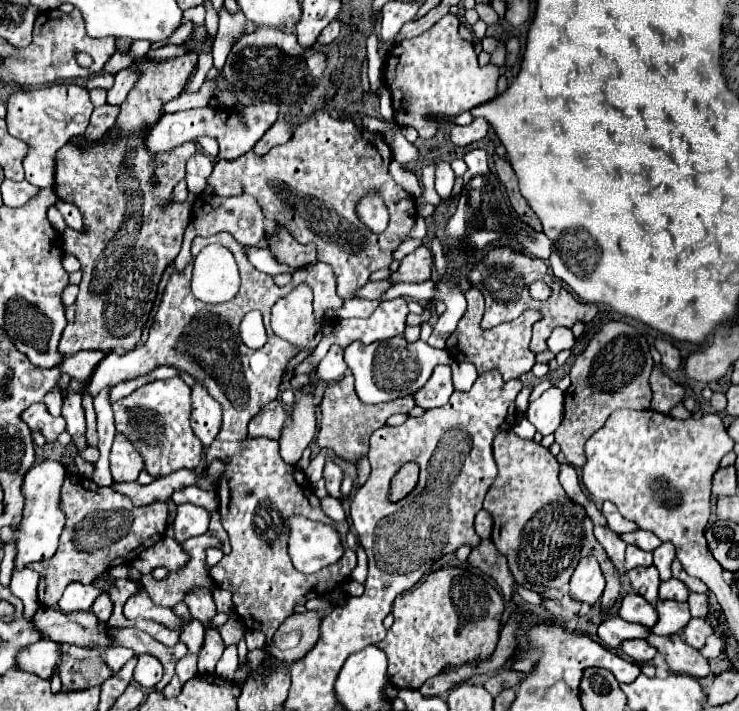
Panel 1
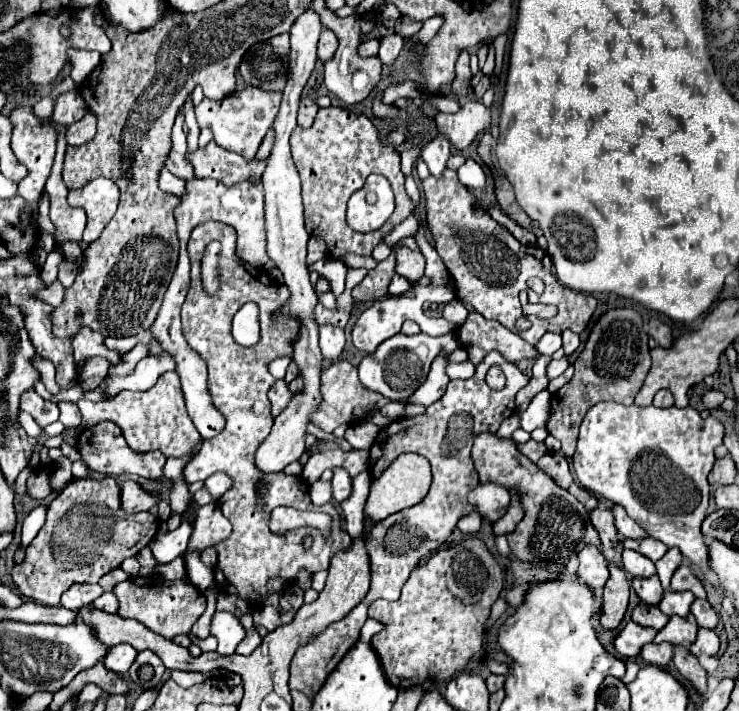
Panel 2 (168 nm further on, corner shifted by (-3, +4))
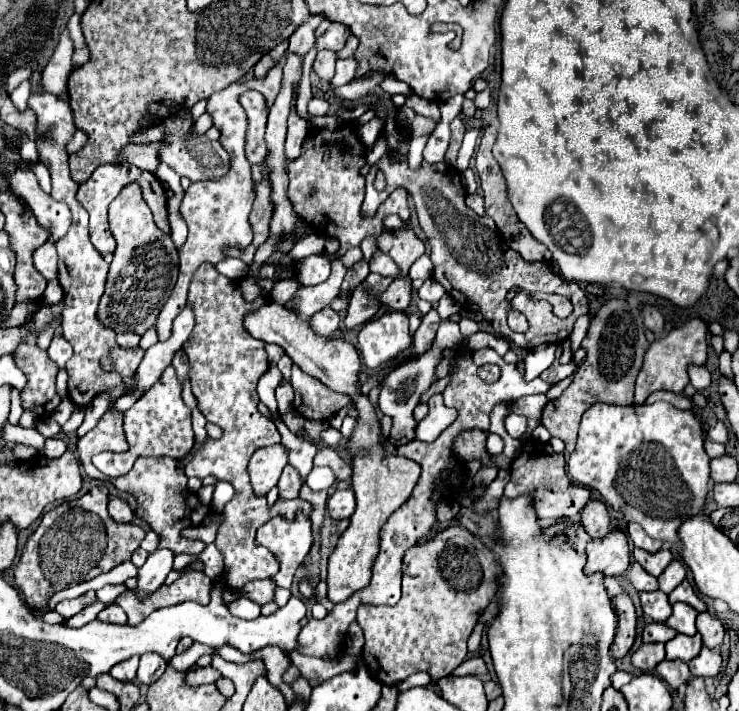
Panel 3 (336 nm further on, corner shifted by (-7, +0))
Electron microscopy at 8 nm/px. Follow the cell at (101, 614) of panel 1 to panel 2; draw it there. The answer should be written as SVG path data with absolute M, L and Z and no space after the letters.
M103 593L101 597L95 599L93 603L97 609L107 611L107 613L117 613L117 597L113 593Z

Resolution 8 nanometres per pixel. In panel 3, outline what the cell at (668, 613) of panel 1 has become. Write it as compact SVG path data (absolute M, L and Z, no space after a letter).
M699 633L693 635L693 637L677 635L677 637L673 637L671 641L665 643L667 659L669 661L679 659L679 661L685 661L685 663L691 661L691 659L695 659L701 653L701 647L703 647L703 643L701 643L701 635Z

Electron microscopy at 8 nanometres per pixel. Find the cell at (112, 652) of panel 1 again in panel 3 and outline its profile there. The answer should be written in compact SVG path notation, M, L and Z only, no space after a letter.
M131 657L131 659L125 659L123 663L117 663L109 675L113 675L117 681L133 681L135 675L137 675L137 663L139 663L139 657Z

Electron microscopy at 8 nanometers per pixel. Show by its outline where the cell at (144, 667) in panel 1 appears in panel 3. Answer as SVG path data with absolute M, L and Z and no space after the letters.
M143 655L139 661L137 679L145 685L155 683L163 675L165 667L167 667L167 663L163 663L163 659L159 659L159 655Z

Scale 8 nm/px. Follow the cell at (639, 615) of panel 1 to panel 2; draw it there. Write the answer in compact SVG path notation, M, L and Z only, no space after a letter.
M639 603L633 609L631 619L635 623L641 623L643 627L653 627L653 629L663 629L669 621L669 617L663 615L663 611L659 611L657 605L645 605L645 603Z

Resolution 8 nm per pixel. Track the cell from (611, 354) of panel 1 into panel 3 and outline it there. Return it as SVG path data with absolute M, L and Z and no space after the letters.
M621 297L607 299L601 305L601 309L593 315L581 347L587 349L587 357L573 373L573 383L563 391L559 399L549 401L543 411L543 427L551 433L551 437L559 437L565 441L565 453L571 453L575 449L575 435L579 429L579 421L591 405L599 401L611 405L633 403L635 375L649 347L649 341L645 339L645 325L641 311L631 307Z

